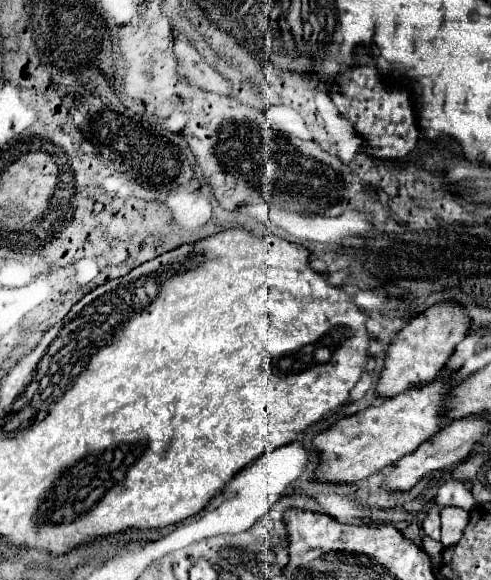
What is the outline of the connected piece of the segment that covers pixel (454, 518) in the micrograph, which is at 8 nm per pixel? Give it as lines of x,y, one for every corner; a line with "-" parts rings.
452,506
452,508
444,508
440,516
442,516
442,540
440,542
446,548
450,548
462,538
464,526
468,524
468,512

